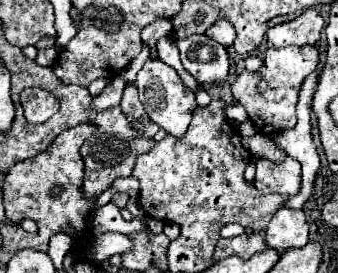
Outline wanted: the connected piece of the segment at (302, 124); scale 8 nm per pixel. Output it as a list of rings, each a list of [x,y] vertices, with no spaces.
[[[313,72],[301,88],[299,104],[297,104],[297,124],[291,130],[281,130],[279,134],[273,134],[271,138],[277,142],[277,146],[283,146],[283,152],[291,158],[295,158],[303,166],[303,186],[301,192],[293,198],[289,198],[283,206],[285,208],[301,208],[309,196],[313,194],[315,174],[319,170],[319,156],[315,150],[315,144],[311,140],[311,94],[315,92],[319,72]]]

